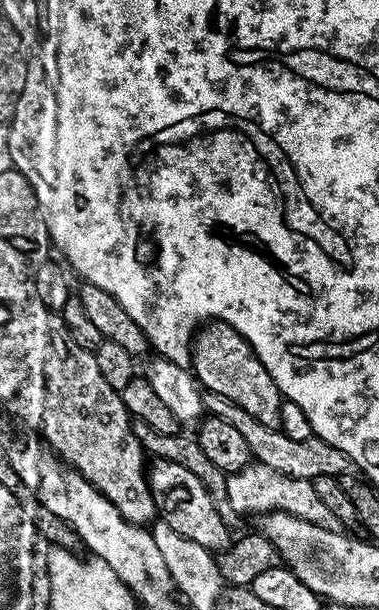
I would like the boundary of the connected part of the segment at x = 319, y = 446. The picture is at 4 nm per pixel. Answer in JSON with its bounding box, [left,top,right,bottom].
[204,391,351,481]

